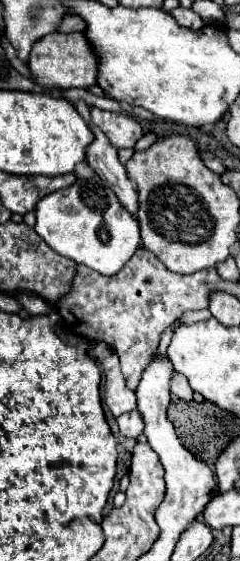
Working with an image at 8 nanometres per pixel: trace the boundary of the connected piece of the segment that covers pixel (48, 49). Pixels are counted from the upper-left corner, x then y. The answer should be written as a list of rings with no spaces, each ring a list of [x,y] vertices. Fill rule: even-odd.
[[[49,33],[49,35],[41,37],[31,47],[27,65],[31,71],[31,79],[43,91],[73,89],[73,87],[87,89],[87,87],[95,85],[95,77],[97,77],[97,61],[95,61],[91,45],[85,41],[83,33]]]

